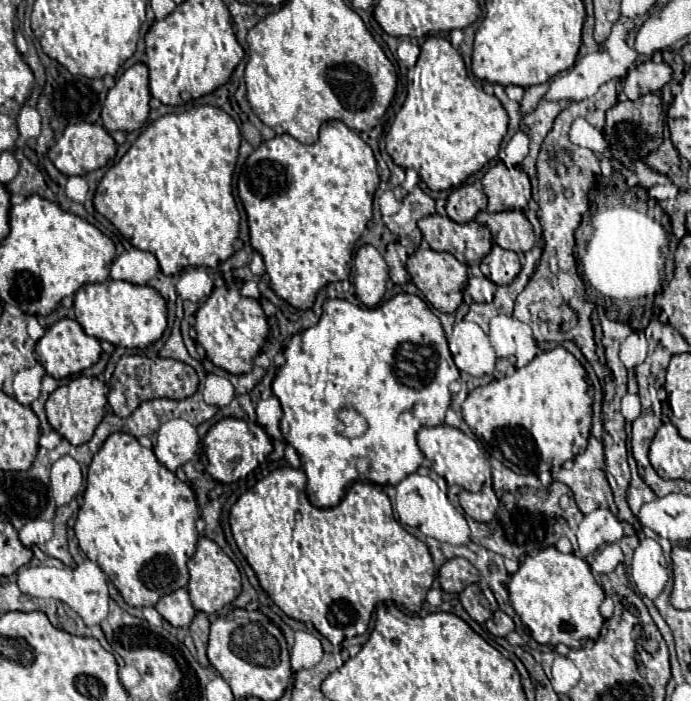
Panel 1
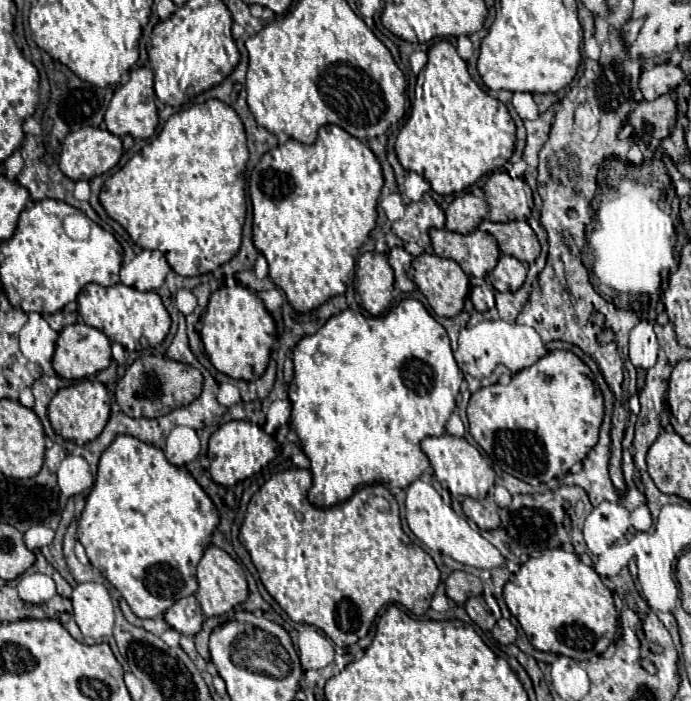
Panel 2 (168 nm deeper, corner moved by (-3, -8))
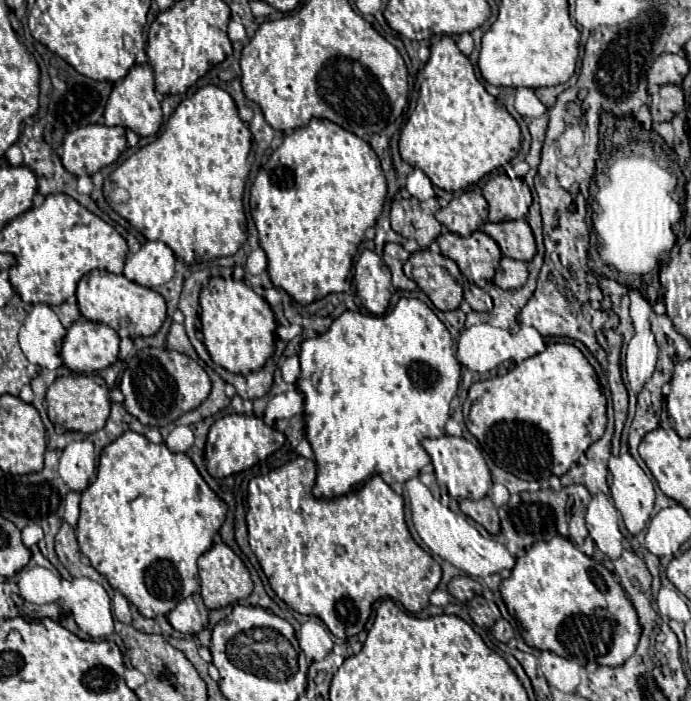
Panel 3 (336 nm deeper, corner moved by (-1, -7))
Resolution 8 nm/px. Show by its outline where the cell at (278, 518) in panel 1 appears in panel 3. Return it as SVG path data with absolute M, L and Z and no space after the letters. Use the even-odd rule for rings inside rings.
M298 457L268 475L254 477L248 485L248 541L266 573L274 593L302 615L320 617L338 637L348 639L364 629L372 603L390 597L404 605L406 611L418 613L428 607L428 597L440 583L440 565L412 539L404 527L404 497L390 489L382 477L374 475L362 489L336 497L316 499L312 495L316 463Z

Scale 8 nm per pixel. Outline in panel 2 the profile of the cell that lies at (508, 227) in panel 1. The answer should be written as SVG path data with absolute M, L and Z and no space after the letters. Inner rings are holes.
M484 220L478 228L484 232L490 232L496 238L502 254L514 256L520 262L530 264L540 254L538 238L536 238L534 230L528 226L527 221L510 221L498 224L498 222Z

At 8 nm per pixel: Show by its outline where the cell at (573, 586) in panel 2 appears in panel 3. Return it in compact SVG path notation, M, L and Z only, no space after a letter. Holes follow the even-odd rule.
M556 535L550 541L534 543L526 555L518 557L512 575L502 579L500 593L508 613L522 625L522 637L526 645L540 651L552 651L580 665L596 663L604 667L620 667L620 663L626 663L626 659L632 657L632 651L640 639L640 621L636 609L632 607L632 601L614 573L608 571L600 561L584 555L570 539L562 535Z

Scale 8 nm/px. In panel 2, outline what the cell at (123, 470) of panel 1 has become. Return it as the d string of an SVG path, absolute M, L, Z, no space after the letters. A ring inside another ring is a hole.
M118 436L114 440L114 444L110 444L110 448L104 450L102 458L100 458L100 464L98 464L98 474L96 474L96 482L92 486L92 492L88 494L88 500L86 500L86 506L78 518L78 540L82 542L82 546L86 548L86 556L90 560L90 564L122 594L122 598L128 602L128 606L132 608L132 612L138 616L138 618L156 618L160 614L164 614L178 598L184 598L184 596L190 596L196 592L198 584L196 584L196 564L200 562L202 554L204 554L204 540L212 534L212 530L218 526L218 512L212 504L212 500L208 498L208 494L198 486L198 482L190 476L190 472L186 468L178 468L178 466L172 466L164 452L156 446L150 446L150 444L144 444L140 442L138 438L134 436Z

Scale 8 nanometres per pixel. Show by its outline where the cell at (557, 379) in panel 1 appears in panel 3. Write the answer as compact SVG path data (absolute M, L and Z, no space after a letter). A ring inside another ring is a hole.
M550 343L542 353L524 359L502 377L476 381L468 389L470 411L464 419L468 431L478 439L482 451L504 471L524 479L540 481L550 475L564 475L580 455L604 435L606 397L600 391L594 367L570 343Z

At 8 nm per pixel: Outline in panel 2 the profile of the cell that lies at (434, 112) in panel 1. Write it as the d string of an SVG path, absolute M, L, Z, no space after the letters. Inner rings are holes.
M442 40L430 47L428 64L417 77L416 89L416 94L421 94L422 91L422 97L416 95L415 98L420 100L414 102L412 114L402 126L394 146L404 170L412 170L424 176L430 182L432 190L438 194L454 194L472 186L484 174L504 166L510 160L516 142L516 126L506 106L500 100L488 96L476 82L472 82L466 62L458 56L456 48L450 42Z

